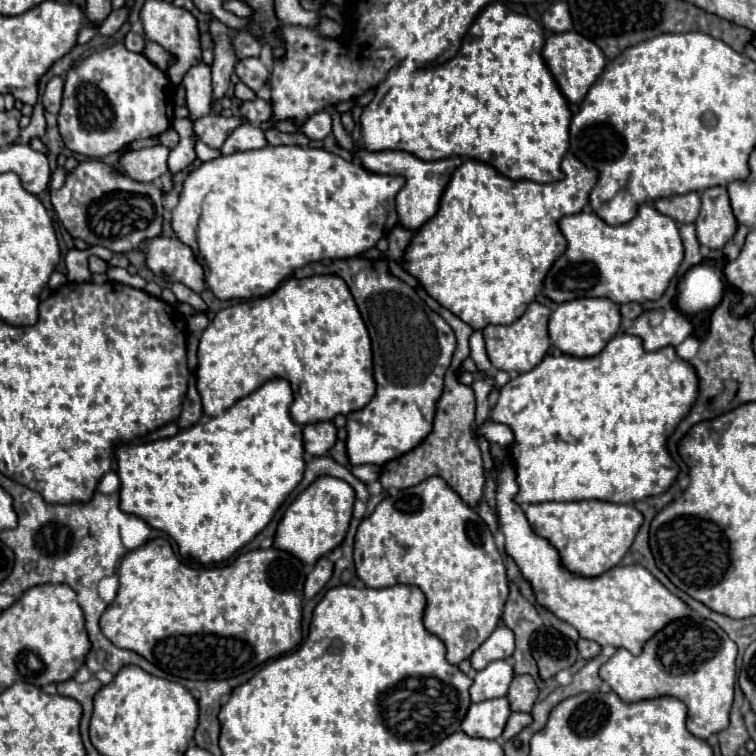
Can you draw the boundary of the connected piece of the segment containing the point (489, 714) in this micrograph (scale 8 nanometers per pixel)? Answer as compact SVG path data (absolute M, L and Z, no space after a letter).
M506 697L488 699L482 703L472 703L466 717L462 719L460 727L470 737L484 737L484 739L498 739L504 731L504 725L510 717L510 707Z

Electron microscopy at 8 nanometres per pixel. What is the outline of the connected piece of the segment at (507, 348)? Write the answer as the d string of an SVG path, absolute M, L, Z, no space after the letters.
M532 301L526 307L526 313L516 319L510 325L488 325L482 333L486 339L486 351L488 359L496 369L502 369L510 375L518 375L524 371L530 371L540 363L540 359L546 355L550 347L550 337L548 337L548 319L550 319L552 309L548 305Z

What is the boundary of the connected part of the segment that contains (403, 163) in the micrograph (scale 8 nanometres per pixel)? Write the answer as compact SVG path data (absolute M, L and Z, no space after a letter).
M360 151L358 153L362 165L372 171L372 173L386 173L386 175L400 175L406 179L406 185L400 189L396 195L396 205L398 205L398 215L400 223L412 231L416 231L422 223L426 223L436 211L440 203L440 195L452 175L452 171L460 165L458 157L450 159L438 159L438 161L422 161L410 153L404 151L380 151L380 153L370 153L370 151Z

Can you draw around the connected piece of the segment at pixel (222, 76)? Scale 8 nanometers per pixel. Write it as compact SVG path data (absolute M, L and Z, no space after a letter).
M210 19L210 33L214 41L214 61L212 61L212 83L214 83L214 113L218 99L228 91L230 87L230 75L234 73L234 65L238 61L234 45L232 45L232 33L234 29L226 27L218 19Z

